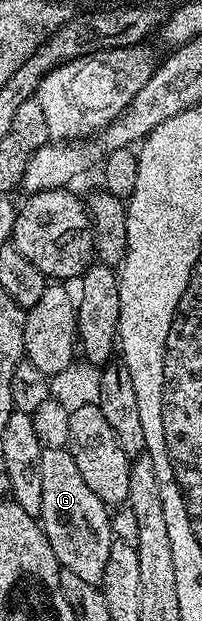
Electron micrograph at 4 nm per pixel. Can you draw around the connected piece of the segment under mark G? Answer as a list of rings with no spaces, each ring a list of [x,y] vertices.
[[[42,447],[39,478],[43,486],[39,523],[47,534],[47,542],[51,542],[51,550],[55,550],[55,558],[62,568],[71,570],[71,574],[83,578],[83,582],[100,585],[114,541],[110,509],[87,487],[68,447]]]

